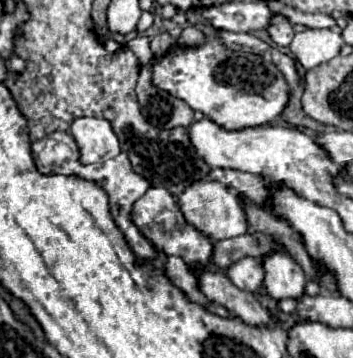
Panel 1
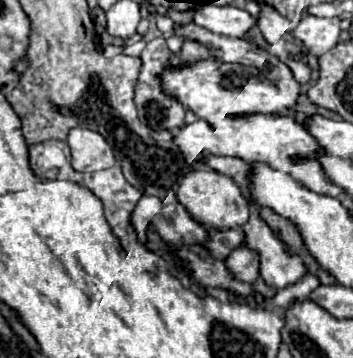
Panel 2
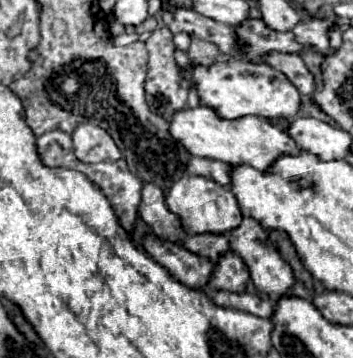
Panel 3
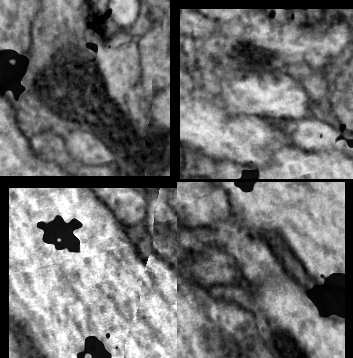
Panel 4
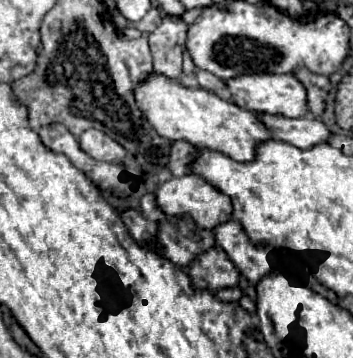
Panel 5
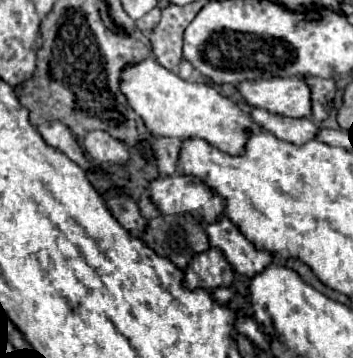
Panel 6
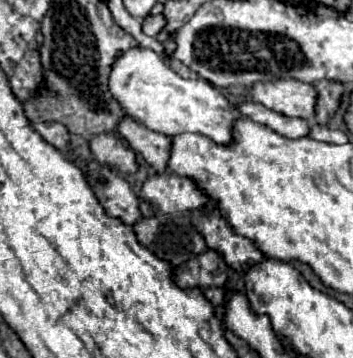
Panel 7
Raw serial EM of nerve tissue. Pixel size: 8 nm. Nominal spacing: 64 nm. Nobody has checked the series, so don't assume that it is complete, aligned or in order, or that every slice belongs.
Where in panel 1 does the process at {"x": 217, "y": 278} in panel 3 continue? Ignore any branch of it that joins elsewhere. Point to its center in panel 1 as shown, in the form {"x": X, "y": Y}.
{"x": 247, "y": 273}

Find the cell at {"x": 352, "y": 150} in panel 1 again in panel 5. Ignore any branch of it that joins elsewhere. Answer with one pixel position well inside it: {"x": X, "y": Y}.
{"x": 302, "y": 133}

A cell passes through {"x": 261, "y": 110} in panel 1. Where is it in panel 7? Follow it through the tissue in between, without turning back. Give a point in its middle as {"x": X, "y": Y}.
{"x": 293, "y": 99}

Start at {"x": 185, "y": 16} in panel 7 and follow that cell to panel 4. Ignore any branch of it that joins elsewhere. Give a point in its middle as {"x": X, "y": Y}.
{"x": 164, "y": 66}

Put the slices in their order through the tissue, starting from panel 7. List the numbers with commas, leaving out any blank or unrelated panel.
7, 6, 5, 4, 3, 2, 1

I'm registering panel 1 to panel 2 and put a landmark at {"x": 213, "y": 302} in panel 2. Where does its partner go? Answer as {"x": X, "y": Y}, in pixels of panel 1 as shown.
{"x": 208, "y": 310}

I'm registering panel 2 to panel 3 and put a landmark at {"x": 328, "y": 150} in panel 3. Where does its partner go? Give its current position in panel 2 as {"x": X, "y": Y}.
{"x": 333, "y": 142}

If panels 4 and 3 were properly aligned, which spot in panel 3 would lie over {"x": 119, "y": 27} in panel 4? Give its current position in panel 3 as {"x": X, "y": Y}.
{"x": 128, "y": 24}

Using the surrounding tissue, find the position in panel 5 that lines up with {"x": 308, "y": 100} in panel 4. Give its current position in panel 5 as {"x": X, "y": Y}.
{"x": 303, "y": 98}

